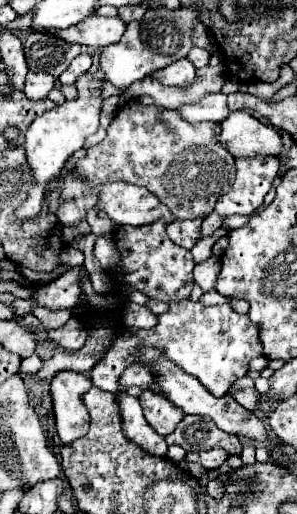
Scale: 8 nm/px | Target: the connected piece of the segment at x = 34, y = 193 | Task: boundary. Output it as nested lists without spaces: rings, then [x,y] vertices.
[[[86,71],[86,75],[80,75],[80,79],[76,79],[74,87],[78,91],[78,97],[74,101],[64,101],[62,105],[56,105],[54,109],[46,111],[44,115],[36,117],[32,121],[32,125],[26,131],[26,141],[24,141],[24,149],[26,149],[26,157],[28,157],[28,165],[32,169],[34,175],[34,189],[30,189],[28,199],[16,209],[16,217],[22,219],[32,219],[40,213],[40,205],[44,199],[44,187],[50,179],[54,179],[56,175],[60,175],[64,163],[68,161],[68,157],[72,157],[74,151],[78,151],[86,137],[90,133],[94,133],[100,125],[100,111],[102,111],[102,83],[104,83],[104,71]]]

